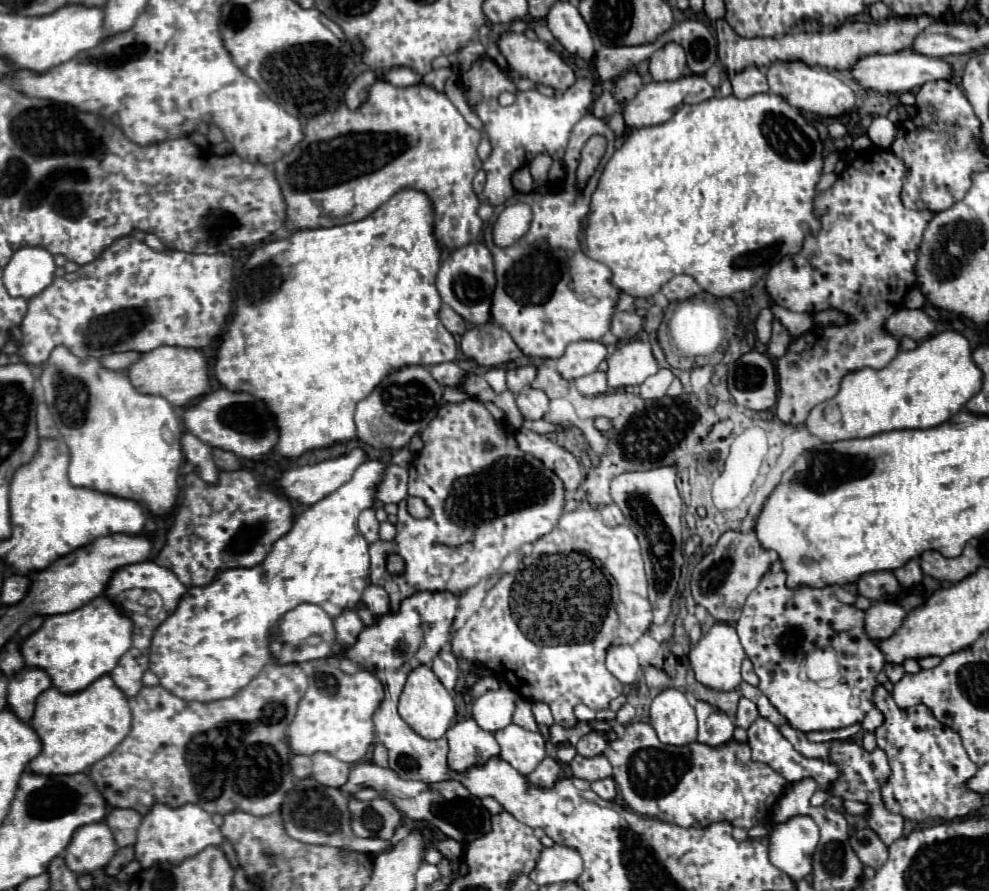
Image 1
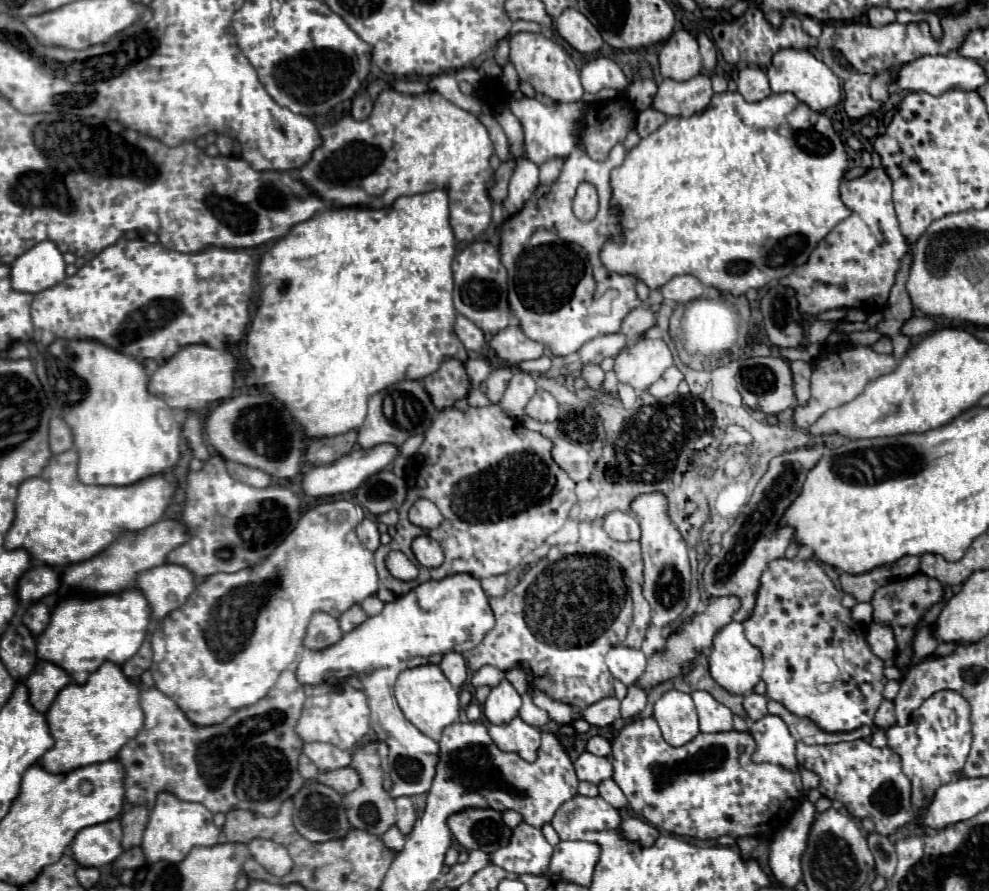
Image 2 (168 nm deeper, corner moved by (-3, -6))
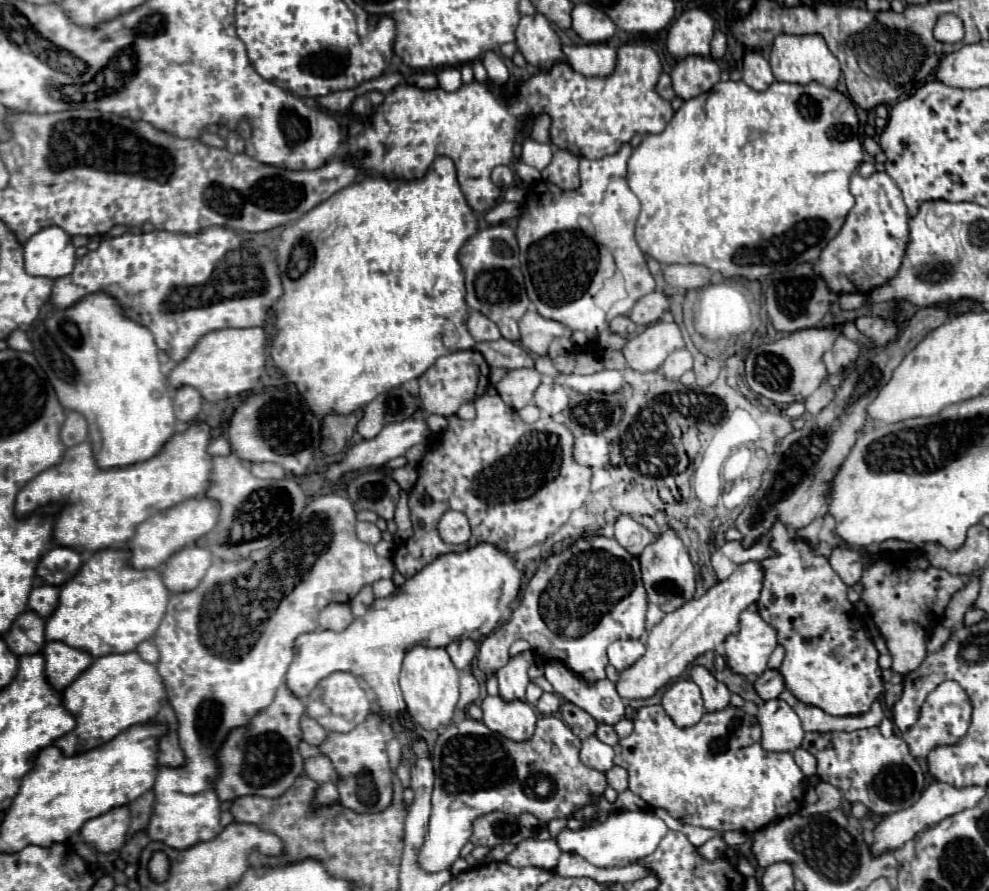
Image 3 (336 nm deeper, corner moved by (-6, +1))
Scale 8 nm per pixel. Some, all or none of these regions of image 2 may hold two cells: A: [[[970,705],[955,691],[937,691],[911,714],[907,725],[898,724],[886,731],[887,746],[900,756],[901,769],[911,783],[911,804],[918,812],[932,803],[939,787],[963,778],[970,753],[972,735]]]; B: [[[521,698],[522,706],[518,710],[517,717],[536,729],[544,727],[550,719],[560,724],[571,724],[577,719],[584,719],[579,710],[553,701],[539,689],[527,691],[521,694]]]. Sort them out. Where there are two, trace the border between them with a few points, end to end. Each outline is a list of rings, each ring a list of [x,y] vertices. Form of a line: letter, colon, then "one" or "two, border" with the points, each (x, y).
A: one
B: two, border (530, 691), (531, 699), (551, 718)

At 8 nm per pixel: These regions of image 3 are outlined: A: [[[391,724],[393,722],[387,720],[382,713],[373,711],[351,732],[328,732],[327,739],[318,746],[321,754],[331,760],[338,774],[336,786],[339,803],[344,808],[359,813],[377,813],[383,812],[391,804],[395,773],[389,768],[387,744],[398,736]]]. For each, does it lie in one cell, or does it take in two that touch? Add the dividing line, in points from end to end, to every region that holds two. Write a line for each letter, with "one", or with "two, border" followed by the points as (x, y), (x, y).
A: one

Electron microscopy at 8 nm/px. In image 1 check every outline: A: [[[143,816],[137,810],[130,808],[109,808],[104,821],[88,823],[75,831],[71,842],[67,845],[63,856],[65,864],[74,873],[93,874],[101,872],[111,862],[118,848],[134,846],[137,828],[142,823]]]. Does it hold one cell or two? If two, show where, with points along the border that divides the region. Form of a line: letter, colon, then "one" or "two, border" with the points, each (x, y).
A: two, border (104, 821), (109, 827), (118, 847)

